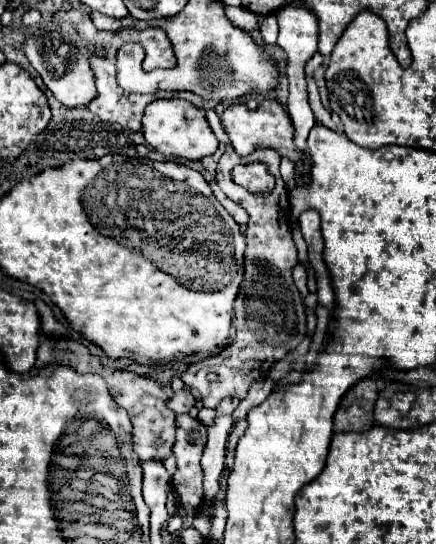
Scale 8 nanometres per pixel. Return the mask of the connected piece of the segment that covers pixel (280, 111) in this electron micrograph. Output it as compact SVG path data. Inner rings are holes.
M266 99L256 109L248 109L246 103L234 103L222 113L222 125L232 141L232 147L242 157L256 151L256 147L270 147L278 151L282 157L288 157L292 163L302 161L298 157L302 151L294 147L292 139L292 119L288 119L286 109L276 99Z

